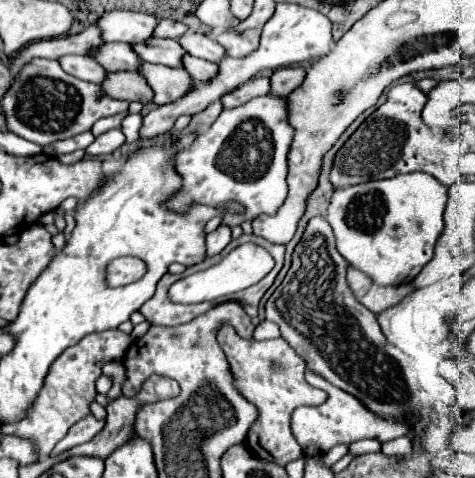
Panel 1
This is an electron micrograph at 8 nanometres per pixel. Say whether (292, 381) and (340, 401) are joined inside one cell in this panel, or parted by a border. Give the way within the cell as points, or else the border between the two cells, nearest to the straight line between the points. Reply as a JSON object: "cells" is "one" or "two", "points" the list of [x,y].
{"cells":"two","points":[[307,369],[305,371],[306,382],[309,385],[311,385],[314,389],[322,389],[327,394]]}

